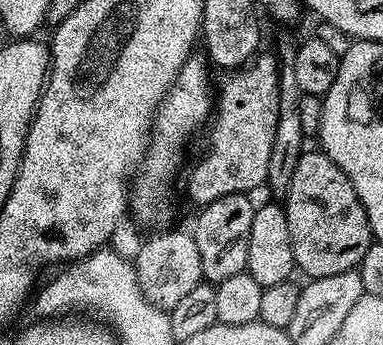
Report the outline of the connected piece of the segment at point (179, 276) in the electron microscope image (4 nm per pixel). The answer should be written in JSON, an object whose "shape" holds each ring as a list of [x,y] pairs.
{"shape":[[[158,230],[155,236],[150,236],[138,248],[138,253],[132,256],[132,263],[136,270],[136,282],[140,282],[140,290],[152,306],[162,308],[166,312],[171,312],[187,294],[196,287],[197,284],[203,283],[202,267],[200,266],[200,250],[196,247],[196,238],[193,231],[186,232],[166,232],[170,230]]]}

